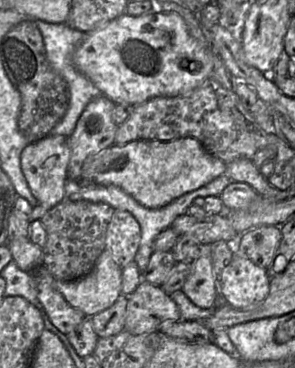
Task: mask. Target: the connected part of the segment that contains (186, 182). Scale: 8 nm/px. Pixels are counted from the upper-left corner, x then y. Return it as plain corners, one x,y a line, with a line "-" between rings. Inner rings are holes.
193,137
179,138
170,141
134,140
124,145
117,143
89,156
83,163
80,181
98,185
114,185
133,197
138,203
149,209
158,209
172,200
206,185
227,170
227,164
209,153

